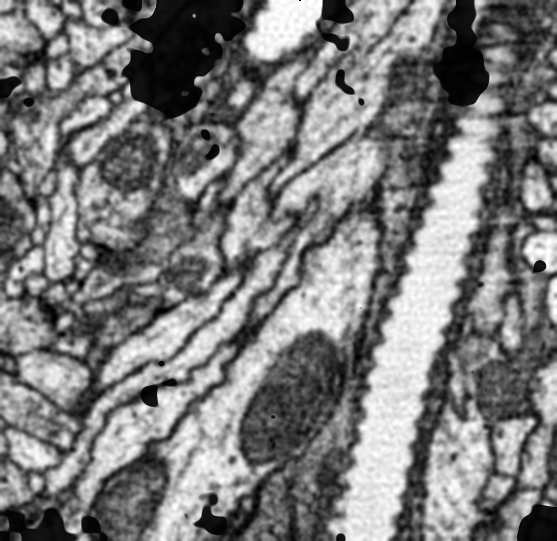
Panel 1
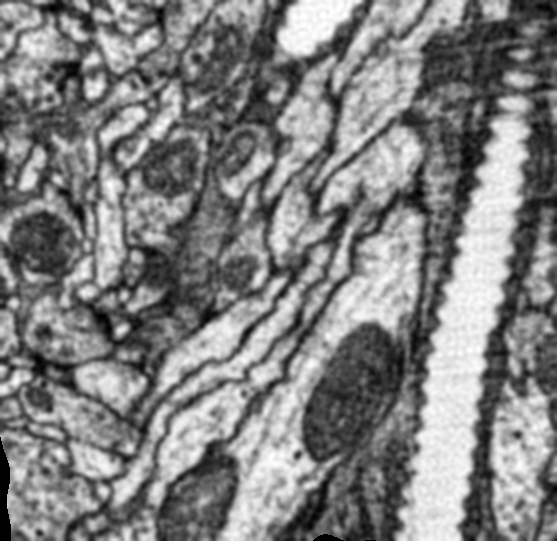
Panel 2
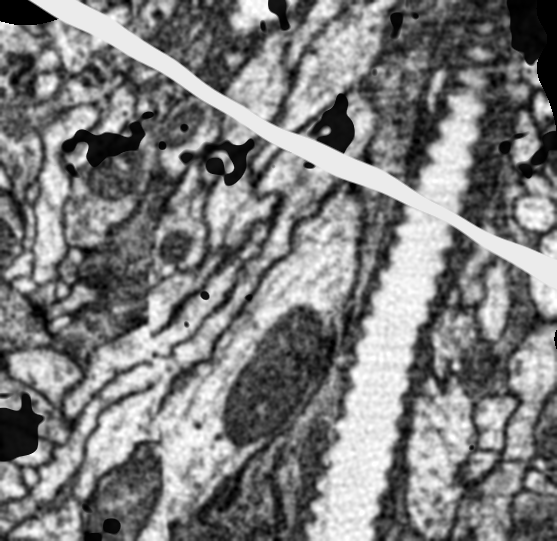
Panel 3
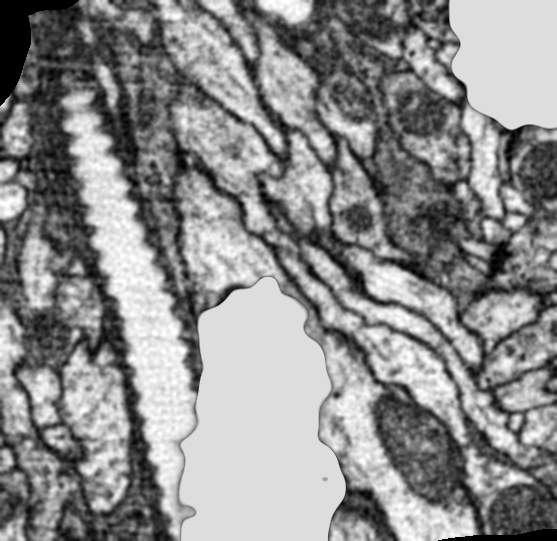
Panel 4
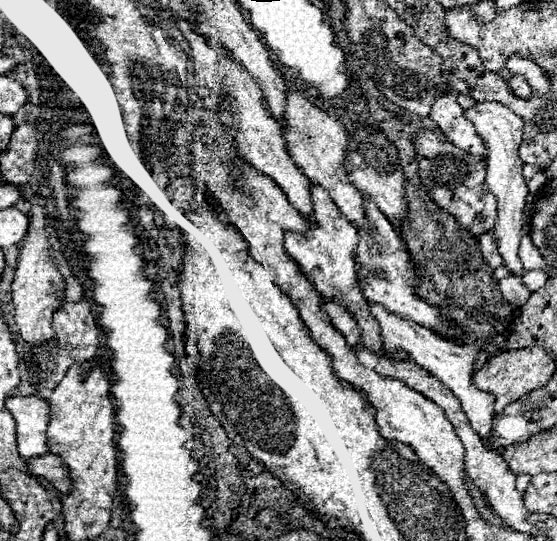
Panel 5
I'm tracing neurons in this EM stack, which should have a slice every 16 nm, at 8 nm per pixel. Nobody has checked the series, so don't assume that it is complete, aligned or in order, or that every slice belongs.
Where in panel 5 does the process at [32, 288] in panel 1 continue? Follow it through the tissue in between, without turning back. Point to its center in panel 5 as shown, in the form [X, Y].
[534, 280]

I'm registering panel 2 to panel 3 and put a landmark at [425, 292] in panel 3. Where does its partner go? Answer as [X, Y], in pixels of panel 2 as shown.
[492, 298]

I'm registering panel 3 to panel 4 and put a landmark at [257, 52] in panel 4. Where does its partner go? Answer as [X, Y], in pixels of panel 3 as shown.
[284, 61]

